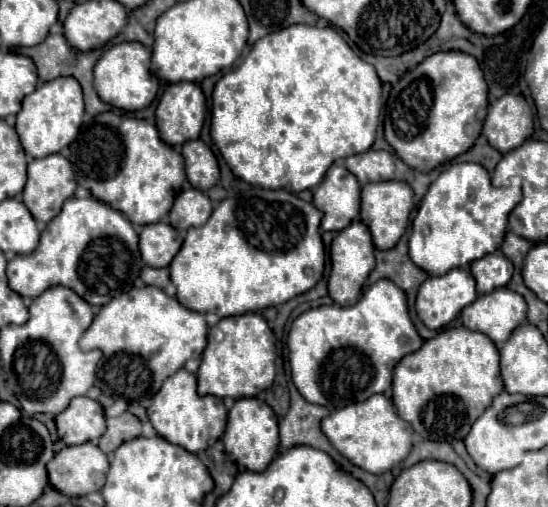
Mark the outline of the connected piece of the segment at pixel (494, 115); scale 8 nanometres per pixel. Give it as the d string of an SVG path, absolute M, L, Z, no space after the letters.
M506 94L490 104L482 132L488 138L490 146L506 154L518 148L518 144L522 144L532 134L532 126L532 108L524 96Z

